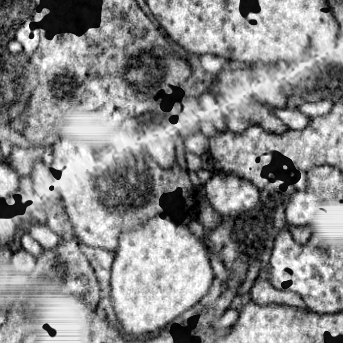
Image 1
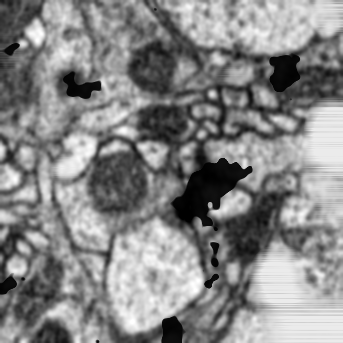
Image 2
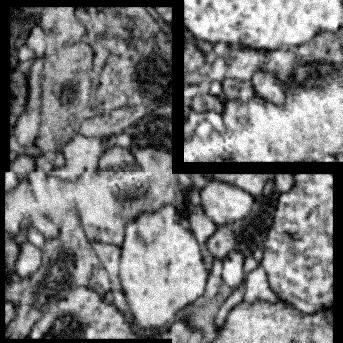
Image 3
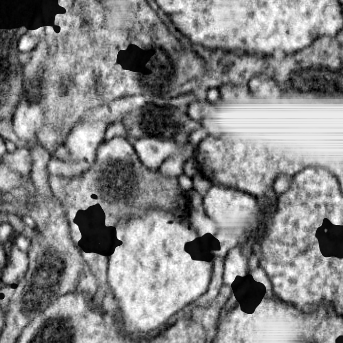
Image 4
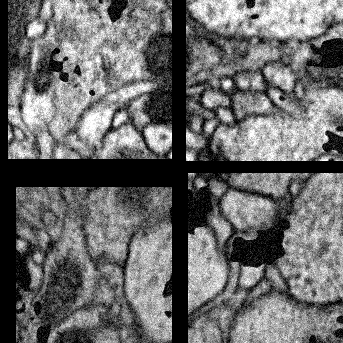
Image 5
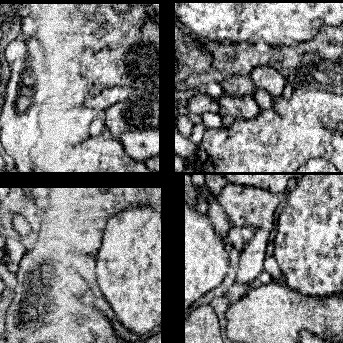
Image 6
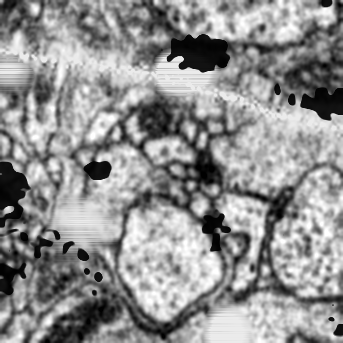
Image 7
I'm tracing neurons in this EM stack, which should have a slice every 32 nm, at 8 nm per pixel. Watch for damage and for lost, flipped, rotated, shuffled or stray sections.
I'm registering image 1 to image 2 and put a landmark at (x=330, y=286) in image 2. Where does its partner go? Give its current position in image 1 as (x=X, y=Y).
(x=337, y=282)

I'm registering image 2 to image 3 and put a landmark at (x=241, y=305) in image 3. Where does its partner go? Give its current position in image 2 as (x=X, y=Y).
(x=242, y=305)

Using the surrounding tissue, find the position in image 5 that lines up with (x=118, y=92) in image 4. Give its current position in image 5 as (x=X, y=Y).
(x=126, y=79)

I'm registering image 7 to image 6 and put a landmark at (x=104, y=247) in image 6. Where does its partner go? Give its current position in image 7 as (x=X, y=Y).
(x=124, y=241)

